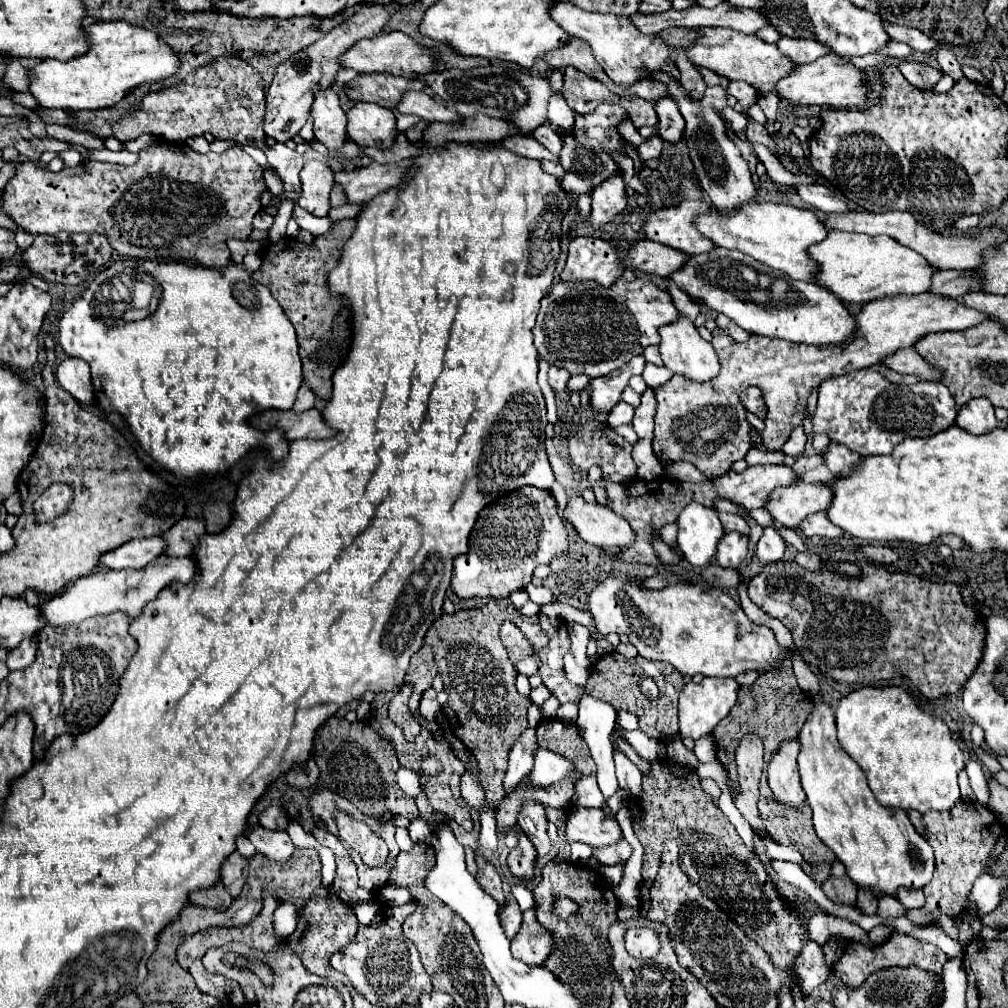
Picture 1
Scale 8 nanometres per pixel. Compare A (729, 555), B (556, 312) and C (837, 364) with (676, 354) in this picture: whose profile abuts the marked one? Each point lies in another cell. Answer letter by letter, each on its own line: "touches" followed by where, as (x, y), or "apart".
A: apart
B: touches (665, 324)
C: touches (709, 380)

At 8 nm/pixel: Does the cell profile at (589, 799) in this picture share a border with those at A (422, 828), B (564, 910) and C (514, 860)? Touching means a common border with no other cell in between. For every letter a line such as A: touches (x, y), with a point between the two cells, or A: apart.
A: apart
B: apart
C: apart

